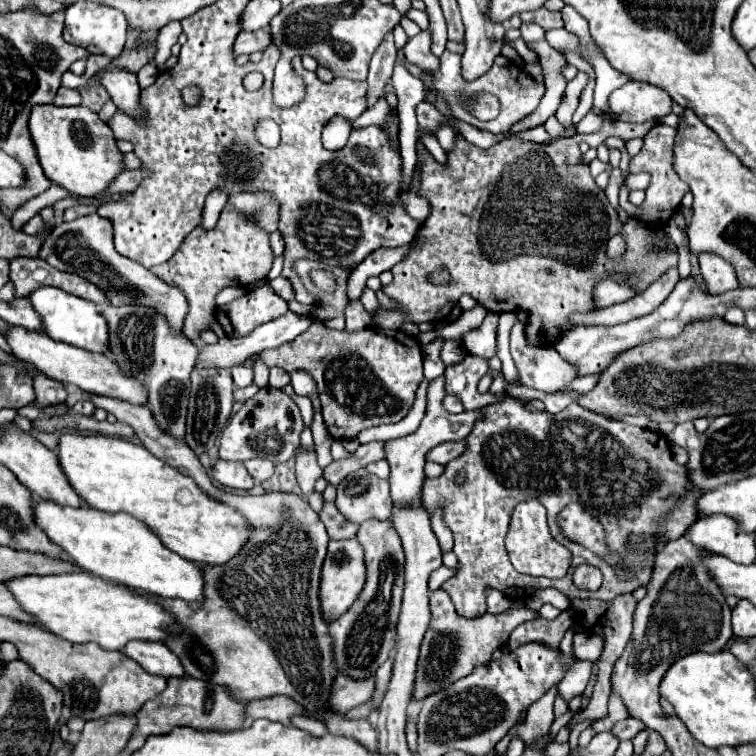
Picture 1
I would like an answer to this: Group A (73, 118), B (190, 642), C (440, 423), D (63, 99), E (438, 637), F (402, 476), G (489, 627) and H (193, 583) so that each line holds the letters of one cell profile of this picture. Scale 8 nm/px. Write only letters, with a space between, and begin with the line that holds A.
A
B
C F
D
E G
H

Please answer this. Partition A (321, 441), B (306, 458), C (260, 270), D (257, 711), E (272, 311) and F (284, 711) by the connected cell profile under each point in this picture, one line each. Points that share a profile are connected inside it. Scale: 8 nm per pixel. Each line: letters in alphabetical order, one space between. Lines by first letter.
A
B
C
D F
E

